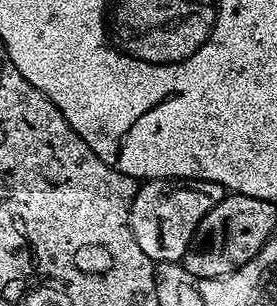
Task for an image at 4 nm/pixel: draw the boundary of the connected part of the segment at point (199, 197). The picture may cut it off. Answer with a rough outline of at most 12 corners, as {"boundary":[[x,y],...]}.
{"boundary":[[208,180],[138,185],[131,233],[152,262],[182,261],[223,201]]}

